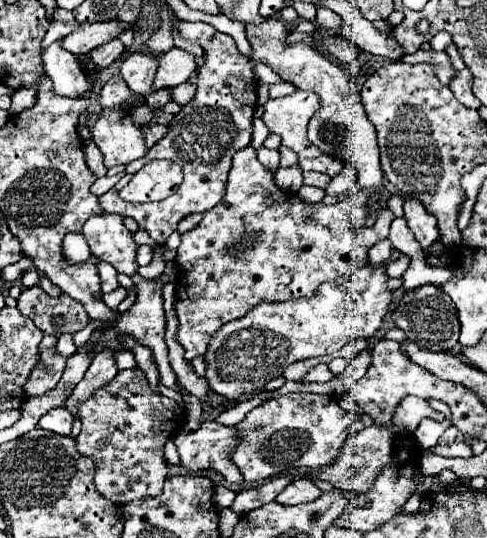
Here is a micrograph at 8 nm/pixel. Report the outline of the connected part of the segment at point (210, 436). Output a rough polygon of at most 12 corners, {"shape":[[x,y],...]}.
{"shape":[[203,422],[175,444],[189,472],[213,470],[243,482],[229,458],[235,426]]}

